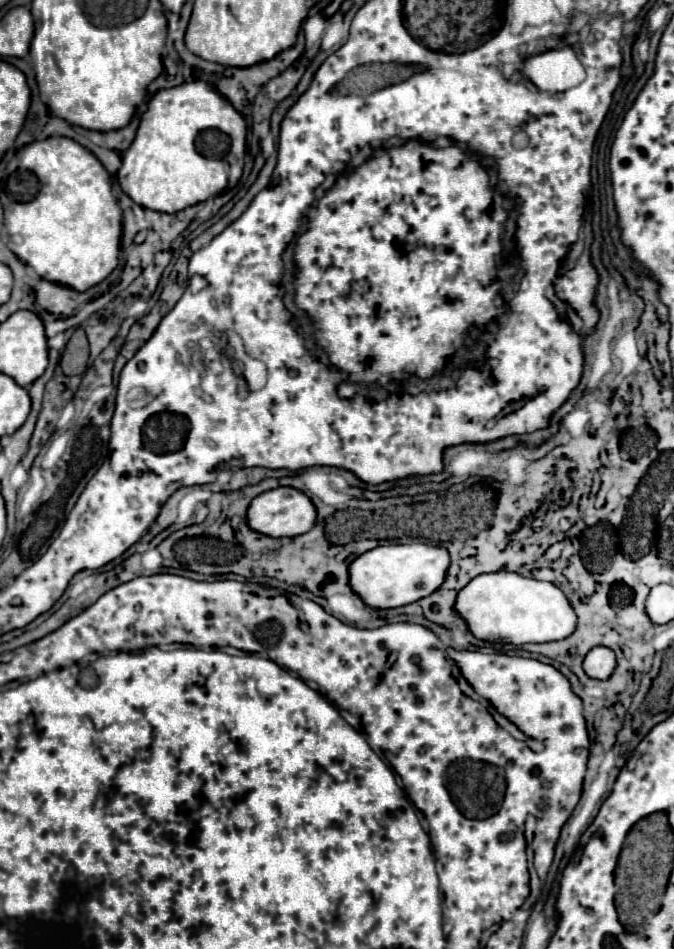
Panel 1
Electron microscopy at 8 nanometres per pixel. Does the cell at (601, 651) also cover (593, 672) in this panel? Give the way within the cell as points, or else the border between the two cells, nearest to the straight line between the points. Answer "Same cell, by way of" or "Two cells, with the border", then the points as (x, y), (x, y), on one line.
Same cell, by way of (597, 662)

